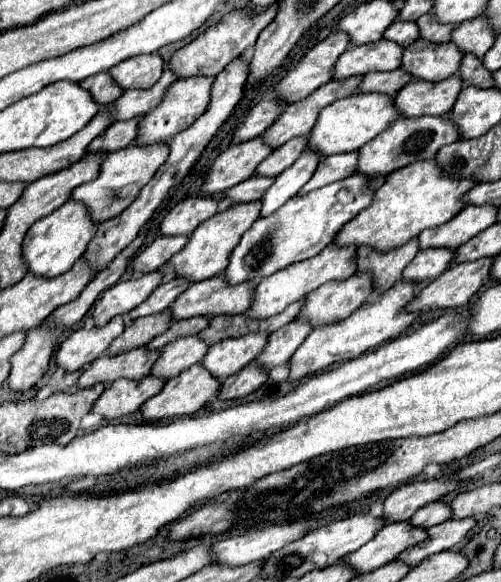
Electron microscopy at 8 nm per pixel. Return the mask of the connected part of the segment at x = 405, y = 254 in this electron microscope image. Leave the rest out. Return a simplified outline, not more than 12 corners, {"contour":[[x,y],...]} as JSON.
{"contour":[[416,237],[390,251],[360,245],[358,271],[382,293],[416,257]]}

